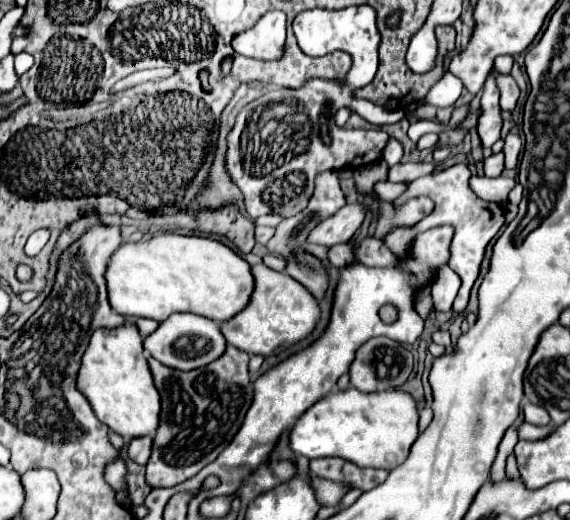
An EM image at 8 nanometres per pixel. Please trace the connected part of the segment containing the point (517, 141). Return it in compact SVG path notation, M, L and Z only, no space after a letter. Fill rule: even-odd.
M509 133L509 135L505 137L503 155L505 155L505 167L507 167L507 169L515 169L521 147L523 147L523 143L521 143L521 137L519 137L517 133Z

